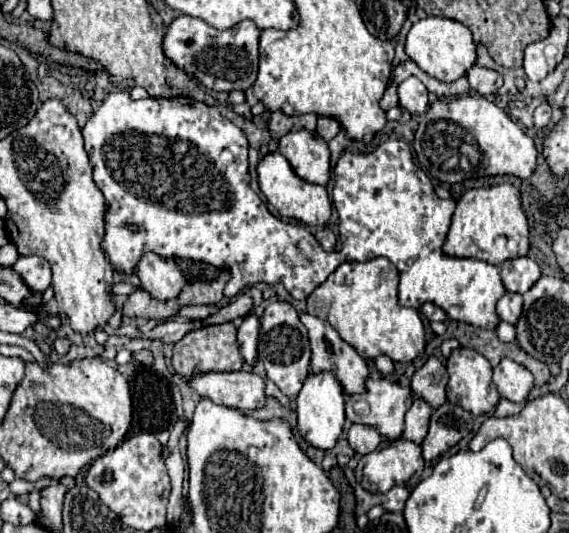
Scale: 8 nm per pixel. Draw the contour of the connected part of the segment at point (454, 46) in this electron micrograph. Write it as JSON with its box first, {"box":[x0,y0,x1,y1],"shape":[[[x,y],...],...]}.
{"box":[405,16,477,82],"shape":[[[429,16],[425,20],[415,22],[407,34],[405,50],[407,50],[409,58],[423,72],[427,72],[429,76],[433,76],[441,82],[453,82],[453,80],[461,78],[471,66],[475,66],[475,60],[477,60],[471,30],[457,20],[439,18],[439,16]]]}

